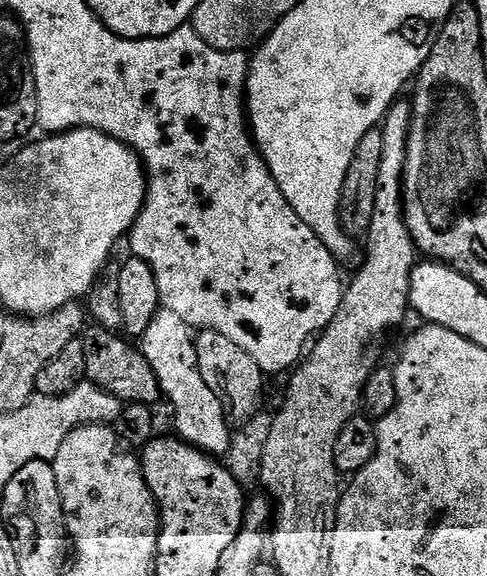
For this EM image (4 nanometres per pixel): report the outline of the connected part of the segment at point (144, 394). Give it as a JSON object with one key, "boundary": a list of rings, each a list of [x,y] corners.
{"boundary":[[[93,326],[91,330],[82,339],[86,353],[87,382],[95,387],[101,387],[103,391],[110,393],[124,405],[134,403],[155,405],[154,403],[161,402],[160,386],[154,377],[154,369],[150,369],[139,346],[132,344],[131,347],[126,340],[119,339],[121,337],[119,334],[106,331],[101,327]]]}

